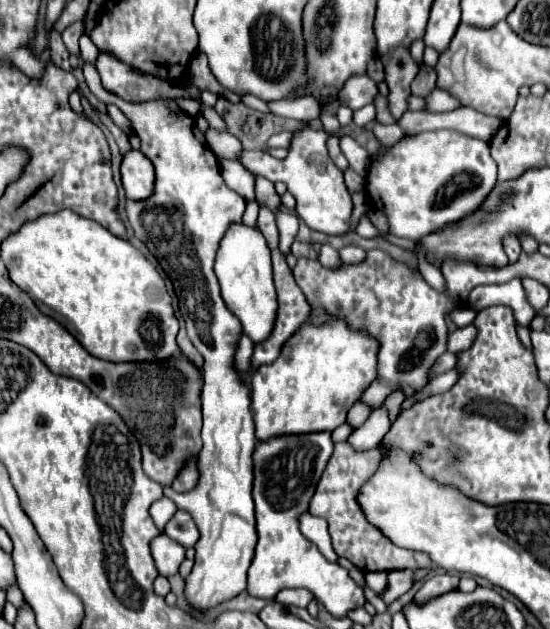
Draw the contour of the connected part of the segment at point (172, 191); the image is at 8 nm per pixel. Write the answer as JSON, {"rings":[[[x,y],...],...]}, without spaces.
{"rings":[[[84,63],[84,78],[90,91],[102,101],[102,103],[114,103],[132,123],[134,133],[140,137],[140,149],[142,153],[152,161],[156,169],[156,183],[154,193],[144,201],[126,201],[126,215],[134,229],[134,235],[146,243],[150,253],[158,259],[160,267],[170,277],[174,291],[180,301],[180,313],[186,321],[186,331],[194,347],[204,357],[204,389],[202,389],[202,415],[204,415],[204,427],[202,427],[202,441],[204,447],[198,455],[198,473],[200,479],[196,487],[176,501],[178,493],[171,487],[163,489],[163,494],[170,497],[178,509],[192,513],[194,523],[200,529],[200,539],[196,543],[196,567],[186,579],[186,597],[188,601],[198,609],[214,607],[222,601],[228,601],[242,593],[246,589],[246,571],[250,567],[250,561],[254,557],[256,547],[256,523],[254,523],[254,501],[252,501],[252,449],[256,445],[254,435],[254,421],[250,411],[250,395],[246,385],[240,381],[232,367],[232,357],[236,349],[238,335],[242,331],[240,321],[228,311],[220,297],[218,279],[214,275],[214,255],[218,251],[218,243],[222,239],[222,233],[232,225],[240,223],[246,201],[232,189],[224,185],[224,179],[220,175],[220,163],[218,157],[208,149],[204,135],[196,127],[194,119],[188,117],[172,99],[150,99],[150,101],[124,101],[122,97],[106,91],[102,87],[100,75],[92,63]]]}

